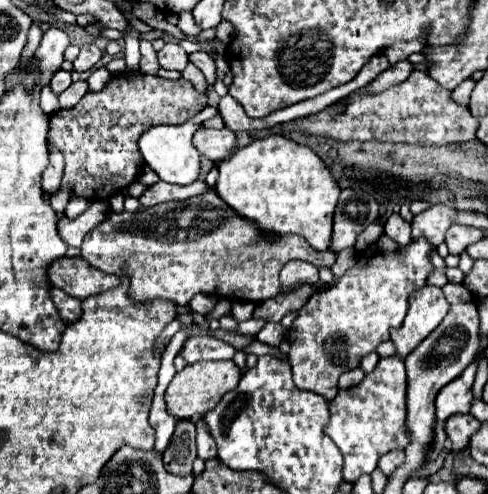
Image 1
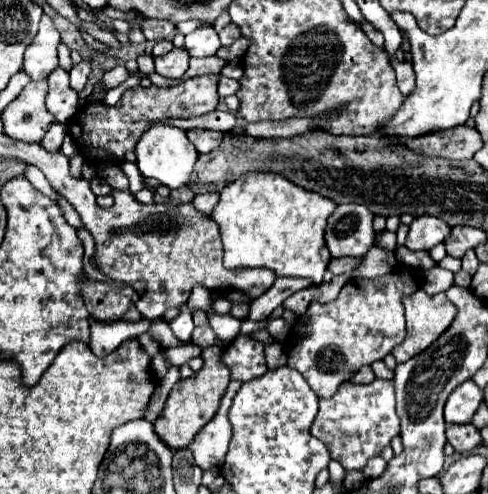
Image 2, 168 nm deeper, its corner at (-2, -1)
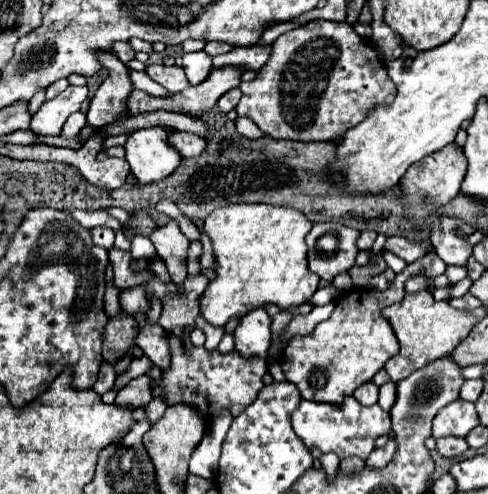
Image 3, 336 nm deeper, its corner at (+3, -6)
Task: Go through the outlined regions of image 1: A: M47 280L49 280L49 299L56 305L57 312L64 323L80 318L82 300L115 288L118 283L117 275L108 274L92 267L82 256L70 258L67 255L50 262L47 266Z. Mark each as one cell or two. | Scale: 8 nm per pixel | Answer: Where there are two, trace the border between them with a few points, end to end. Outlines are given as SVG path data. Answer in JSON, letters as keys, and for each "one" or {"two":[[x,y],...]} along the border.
{"A":{"two":[[49,285],[59,287],[80,301]]}}

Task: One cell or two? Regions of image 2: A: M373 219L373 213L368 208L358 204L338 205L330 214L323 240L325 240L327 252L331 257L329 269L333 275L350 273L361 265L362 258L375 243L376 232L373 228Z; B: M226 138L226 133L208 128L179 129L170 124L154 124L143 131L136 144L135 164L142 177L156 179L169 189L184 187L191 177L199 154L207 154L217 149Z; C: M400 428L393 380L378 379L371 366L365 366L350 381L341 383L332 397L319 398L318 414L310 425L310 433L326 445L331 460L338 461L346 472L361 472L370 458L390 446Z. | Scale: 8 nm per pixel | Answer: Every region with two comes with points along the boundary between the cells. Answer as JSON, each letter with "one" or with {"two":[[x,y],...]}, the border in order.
{"A":{"two":[[361,258],[343,256],[331,260]]},"B":{"two":[[186,130],[185,135],[187,139],[199,153]]},"C":{"two":[[377,378],[374,378],[369,383],[349,381]]}}

